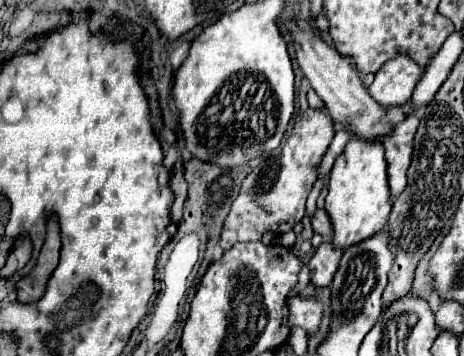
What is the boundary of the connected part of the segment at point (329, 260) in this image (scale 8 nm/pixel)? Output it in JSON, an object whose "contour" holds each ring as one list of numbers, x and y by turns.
{"contour":[[324,241,310,259,310,271,312,271,312,283,318,287,326,287,332,283,334,273,338,269,342,251,334,247,330,241]]}

